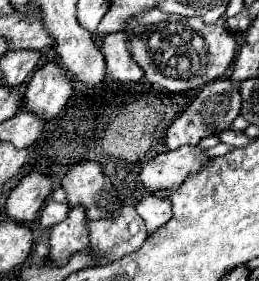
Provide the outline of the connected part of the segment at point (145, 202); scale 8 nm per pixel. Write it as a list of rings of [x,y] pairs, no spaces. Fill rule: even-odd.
[[[146,195],[138,201],[136,211],[142,215],[142,219],[146,221],[146,229],[150,233],[154,233],[156,229],[160,229],[162,225],[166,225],[172,219],[172,209],[170,209],[170,201],[156,197],[156,195]]]

